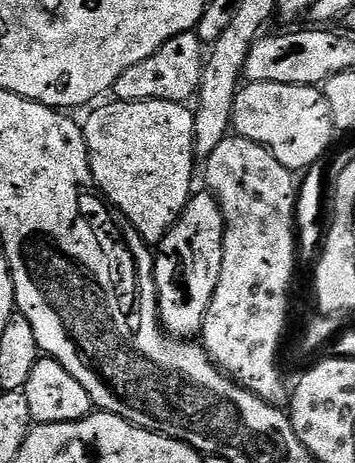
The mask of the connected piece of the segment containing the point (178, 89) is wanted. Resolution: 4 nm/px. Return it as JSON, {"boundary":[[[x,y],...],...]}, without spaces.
{"boundary":[[[194,32],[179,34],[154,56],[134,64],[134,68],[126,68],[122,76],[112,85],[111,93],[117,102],[149,102],[150,100],[166,100],[167,102],[187,103],[187,98],[195,99],[197,97],[202,72],[204,71],[204,60],[206,57],[205,43],[200,41],[200,37]]]}

